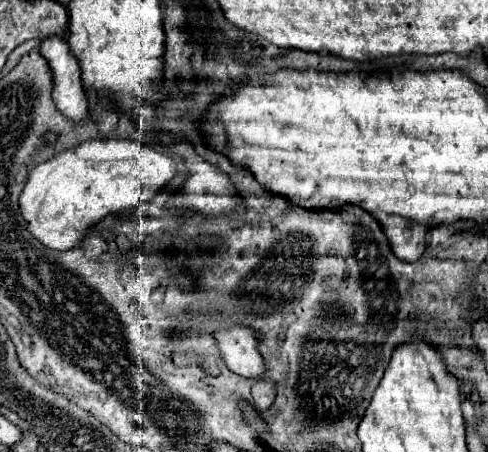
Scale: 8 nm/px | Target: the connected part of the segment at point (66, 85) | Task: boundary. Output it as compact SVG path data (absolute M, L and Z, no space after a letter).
M49 36L41 40L41 54L49 60L55 74L53 100L59 110L71 120L87 118L87 98L81 82L81 68L63 36Z

